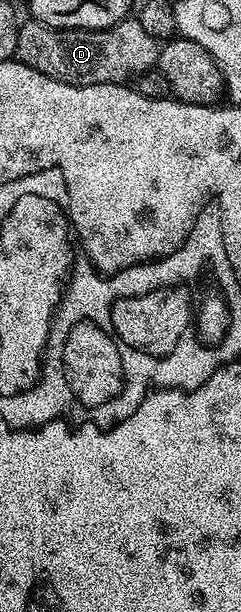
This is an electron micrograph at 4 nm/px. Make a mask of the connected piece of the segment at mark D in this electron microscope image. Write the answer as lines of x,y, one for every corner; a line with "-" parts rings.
126,18
110,28
52,28
40,20
26,19
17,30
16,59
21,63
75,86
128,85
156,65
162,45
136,18

